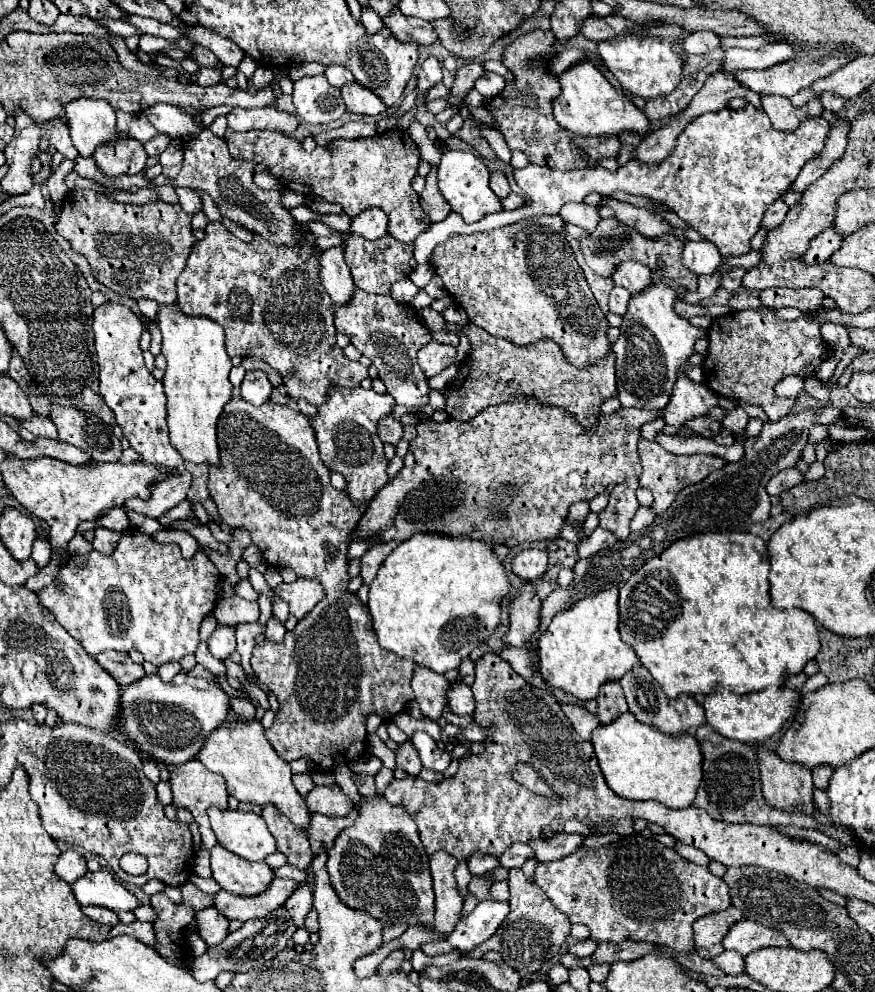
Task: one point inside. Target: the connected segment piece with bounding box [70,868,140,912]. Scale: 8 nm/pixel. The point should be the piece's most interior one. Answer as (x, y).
(99, 888)

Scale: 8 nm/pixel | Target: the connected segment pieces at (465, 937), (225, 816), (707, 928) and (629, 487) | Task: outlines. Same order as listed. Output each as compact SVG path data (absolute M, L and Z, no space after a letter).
M484 900L468 916L460 920L460 924L448 936L448 942L458 952L472 952L498 930L506 916L508 902Z
M210 808L208 818L218 844L236 856L258 862L276 852L274 836L268 832L262 816L242 810Z
M726 908L718 912L710 912L694 922L694 942L696 942L696 954L710 960L716 954L724 952L722 938L730 930L732 924L744 920L744 914L738 908Z
M628 478L622 484L614 486L610 492L610 502L606 510L600 514L600 526L608 528L614 532L620 540L626 540L630 534L630 520L638 510L638 500L636 500L636 488L638 488L638 478Z

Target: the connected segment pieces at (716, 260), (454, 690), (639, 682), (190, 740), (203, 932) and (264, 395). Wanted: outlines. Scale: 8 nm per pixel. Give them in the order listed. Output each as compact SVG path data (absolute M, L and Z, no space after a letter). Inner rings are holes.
M688 242L682 254L682 264L696 276L714 274L720 262L722 256L712 242Z
M450 682L450 688L446 690L446 702L454 714L474 714L474 694L472 688L464 682Z
M636 666L632 672L628 672L628 676L620 678L620 686L636 720L654 726L666 736L682 736L686 732L694 732L704 724L704 710L694 696L678 696L676 700L670 700L668 696L664 696L662 688L656 684L656 680L652 680L650 672L644 666Z
M176 674L170 682L162 682L160 676L144 676L132 686L122 686L122 704L124 712L120 714L120 734L122 738L136 746L142 752L148 752L150 756L156 756L158 760L170 764L170 766L180 766L186 760L192 760L206 738L220 726L228 722L228 712L230 712L230 698L224 692L224 688L212 680L204 678L194 678L190 674Z
M214 906L198 910L196 920L198 920L198 932L208 946L216 946L228 936L228 924L230 922Z
M262 370L246 372L242 386L240 386L242 400L246 400L254 406L260 406L270 398L270 392L272 392L272 384L268 382L268 376Z

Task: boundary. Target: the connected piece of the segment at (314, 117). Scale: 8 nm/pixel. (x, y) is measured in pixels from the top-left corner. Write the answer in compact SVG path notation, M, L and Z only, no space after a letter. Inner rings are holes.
M322 74L296 80L292 102L298 118L310 124L332 122L346 112L344 102L340 100L340 90L332 88Z

